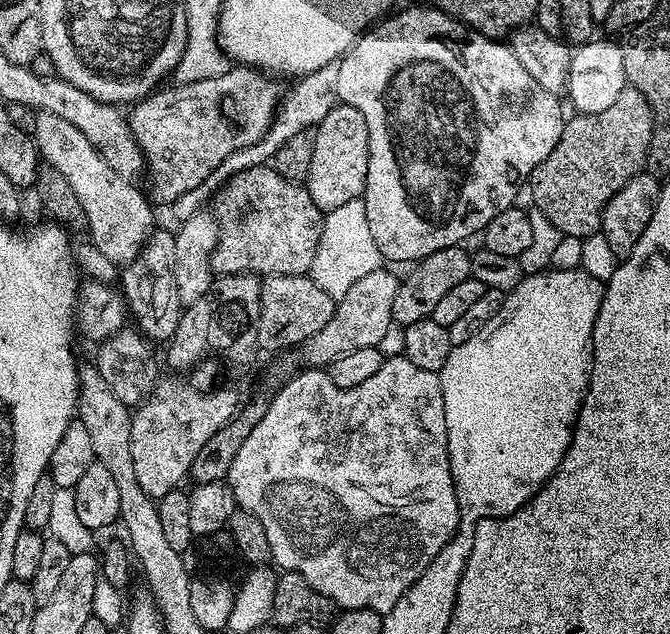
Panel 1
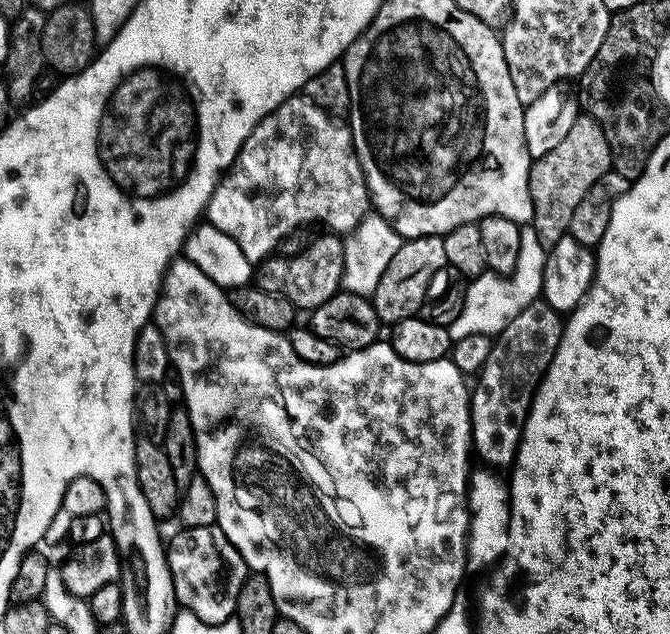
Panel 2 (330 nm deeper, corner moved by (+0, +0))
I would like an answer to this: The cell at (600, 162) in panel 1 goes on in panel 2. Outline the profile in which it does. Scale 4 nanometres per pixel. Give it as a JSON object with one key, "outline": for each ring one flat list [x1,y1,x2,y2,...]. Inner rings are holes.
{"outline":[[587,114,578,117,574,126,570,126,568,133,562,137,562,142,558,142,558,146,554,146,554,150,550,150,550,154,532,161,530,198,534,206,534,214,531,227,536,229,536,233,540,235,540,239,544,241,545,245,556,244,562,237,569,235,570,218,574,218,574,209,578,206,578,202,582,202,582,198,586,198,590,186,594,186,594,182,598,182,598,178,602,178,602,174,613,171,613,168,612,143,609,142,602,125]]}

